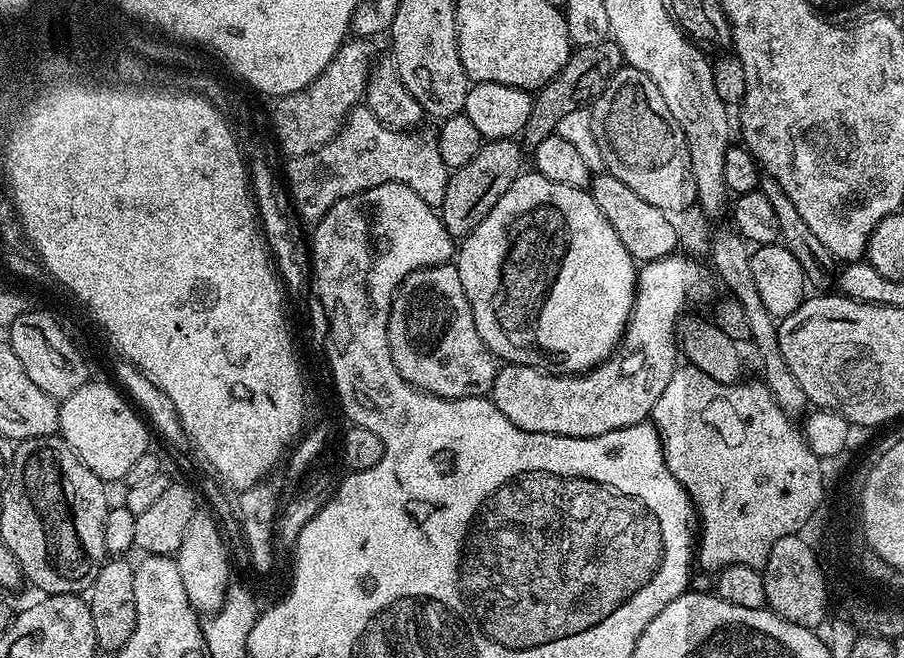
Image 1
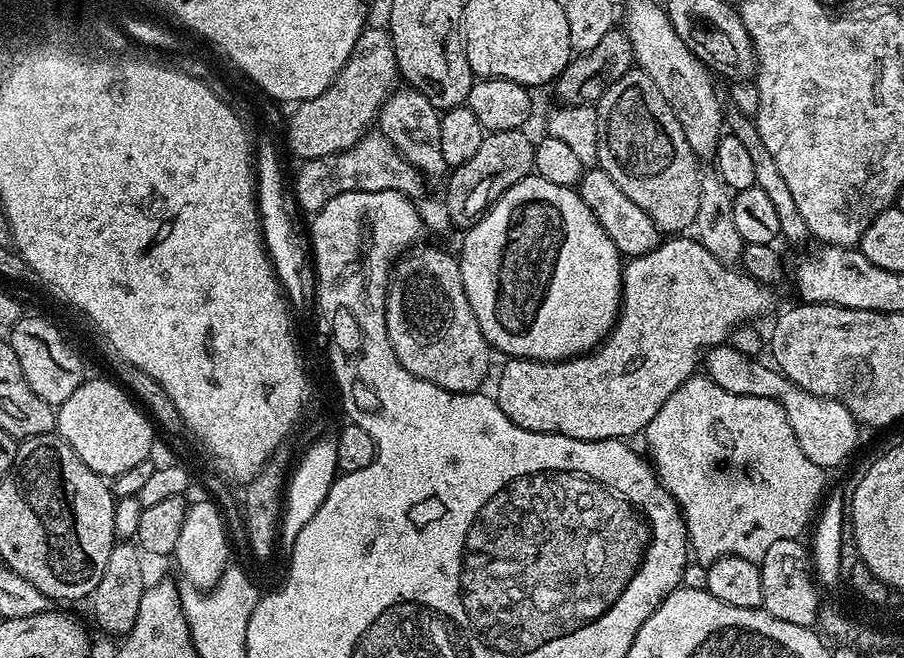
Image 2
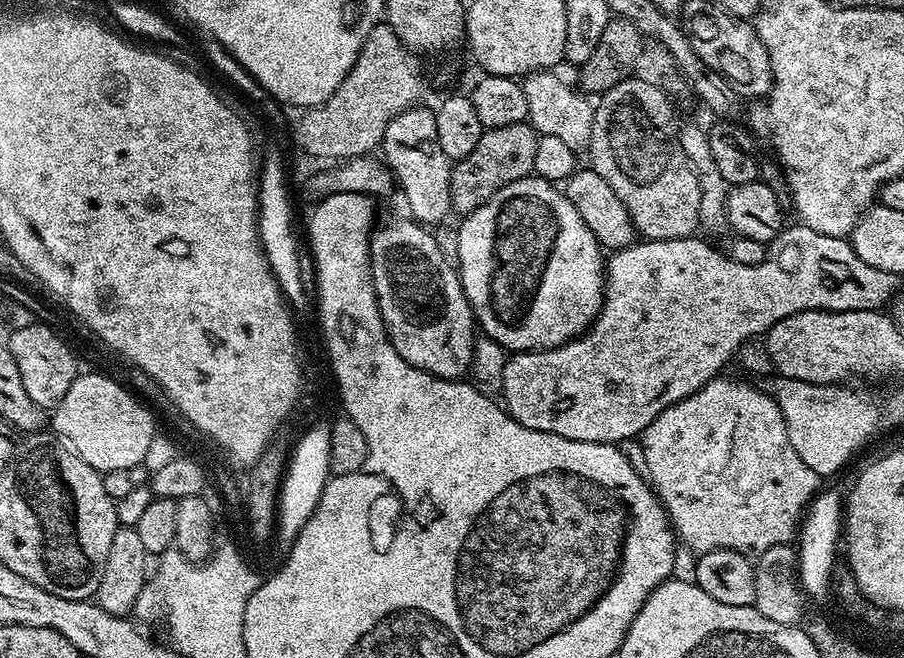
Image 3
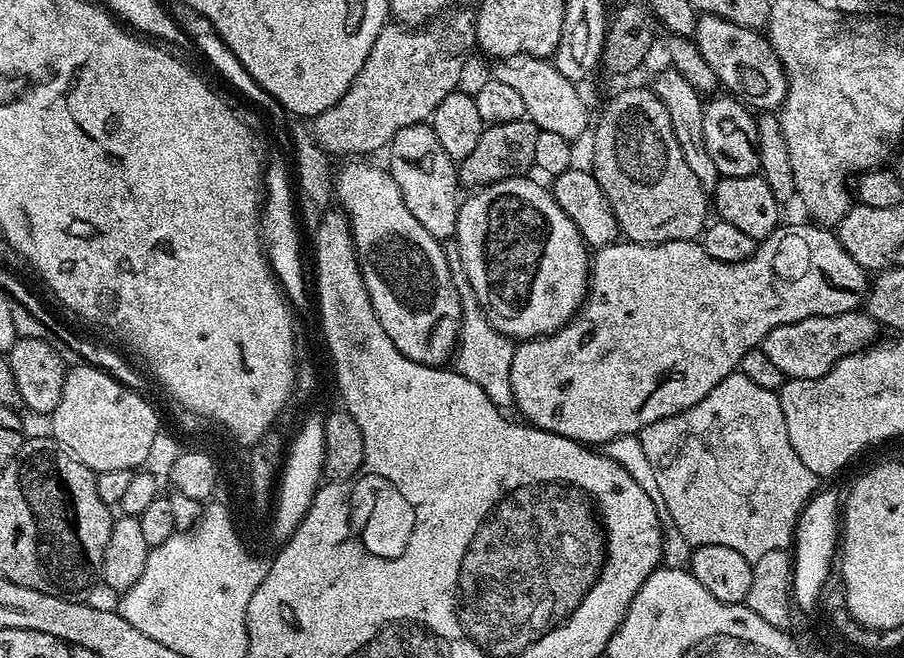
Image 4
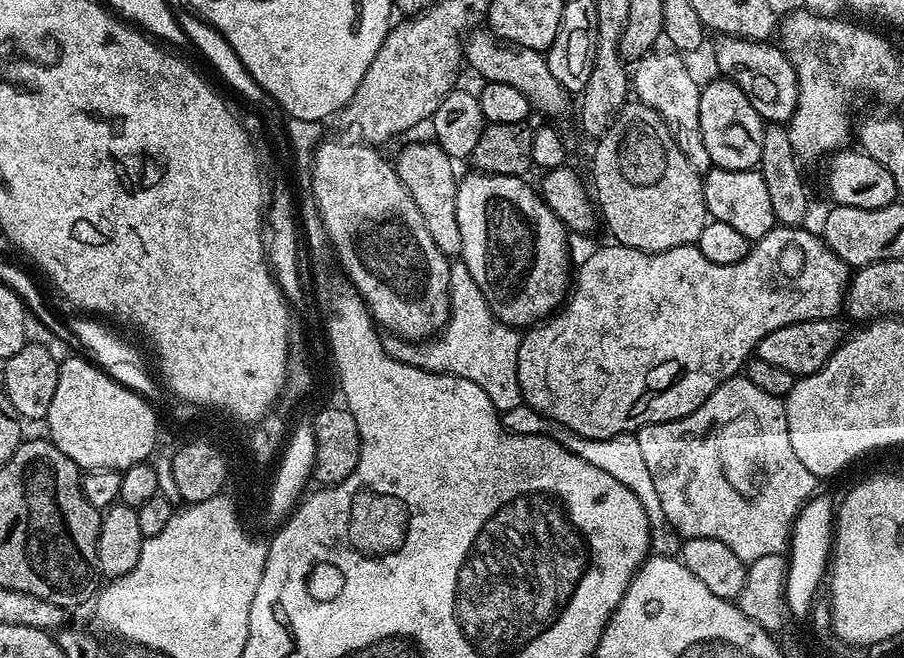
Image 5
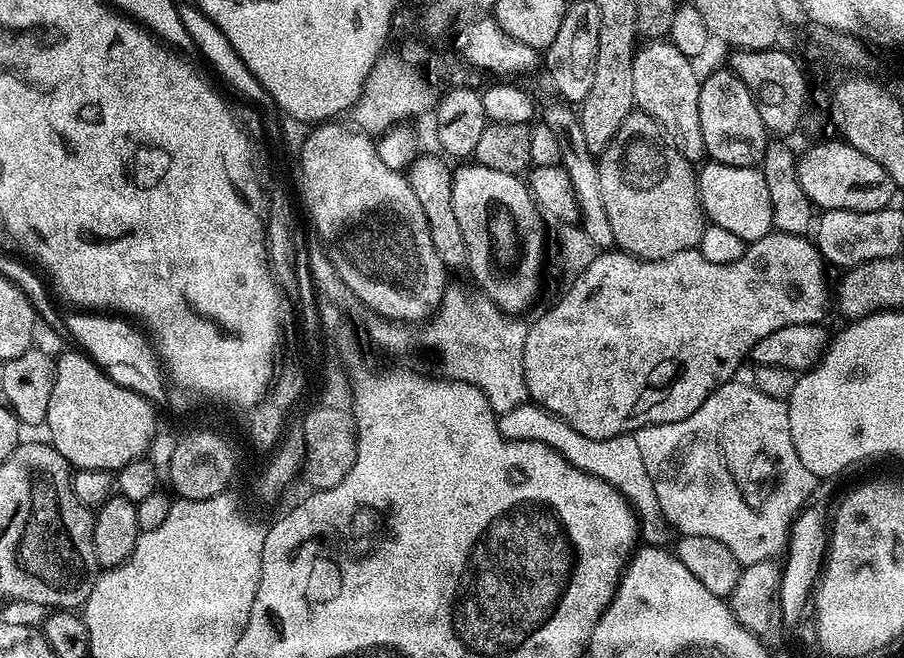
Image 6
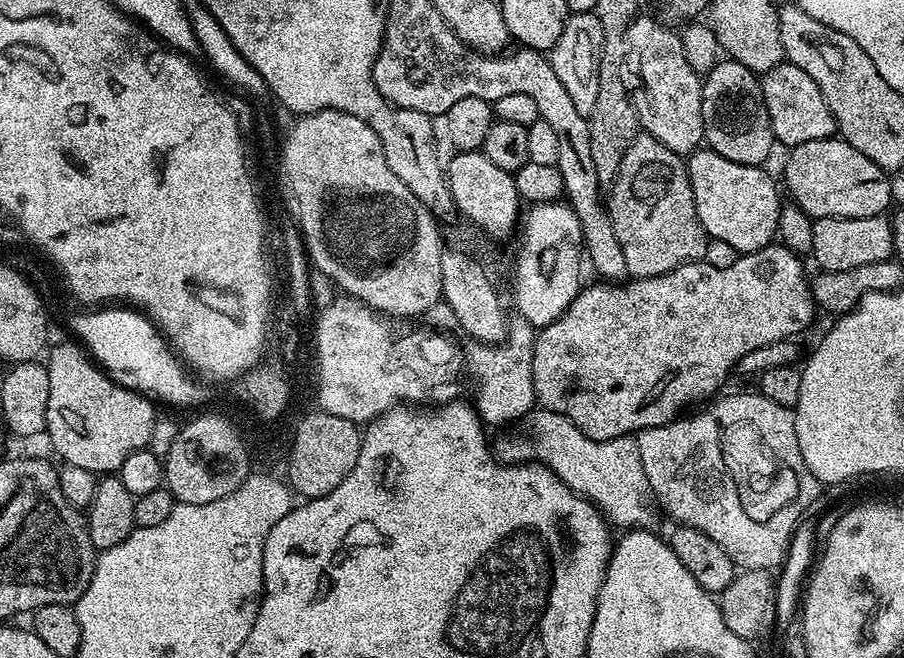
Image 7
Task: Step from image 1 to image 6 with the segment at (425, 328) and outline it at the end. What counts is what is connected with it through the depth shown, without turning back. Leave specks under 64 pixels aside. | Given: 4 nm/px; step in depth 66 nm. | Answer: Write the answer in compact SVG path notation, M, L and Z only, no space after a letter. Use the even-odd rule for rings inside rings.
M340 122L315 125L299 148L304 159L303 185L308 220L320 239L319 247L333 263L334 270L338 270L345 285L350 286L370 310L390 319L428 318L442 302L446 269L442 258L438 258L438 250L434 250L434 238L430 238L422 202L414 195L407 175L390 170L390 166L382 162L381 149L369 133L336 123Z

